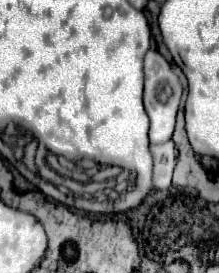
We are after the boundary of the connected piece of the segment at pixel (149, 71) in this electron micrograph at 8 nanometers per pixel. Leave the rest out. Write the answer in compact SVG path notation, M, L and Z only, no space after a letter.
M150 50L144 58L144 108L150 118L150 144L162 144L172 138L180 98L182 86L178 76L170 70L170 64L164 60L162 54Z

